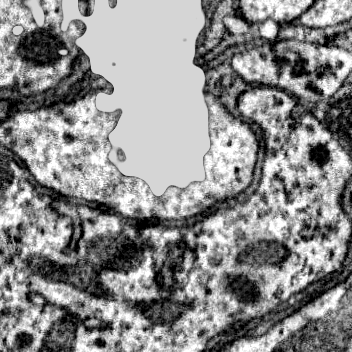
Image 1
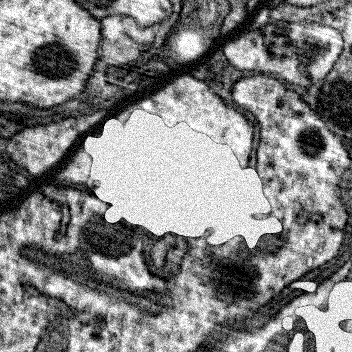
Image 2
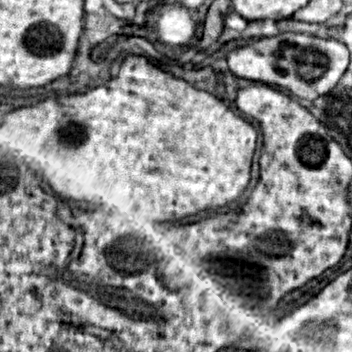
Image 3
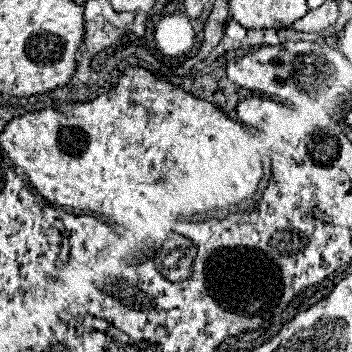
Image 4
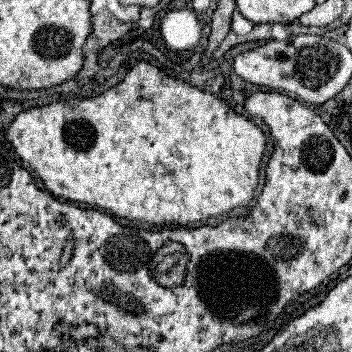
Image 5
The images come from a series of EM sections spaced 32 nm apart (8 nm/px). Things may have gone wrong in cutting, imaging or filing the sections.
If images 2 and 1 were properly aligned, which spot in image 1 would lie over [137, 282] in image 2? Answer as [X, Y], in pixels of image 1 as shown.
[144, 293]

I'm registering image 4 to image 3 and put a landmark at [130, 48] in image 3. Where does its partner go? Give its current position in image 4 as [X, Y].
[130, 58]

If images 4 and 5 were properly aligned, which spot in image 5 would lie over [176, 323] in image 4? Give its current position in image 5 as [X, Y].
[170, 329]

